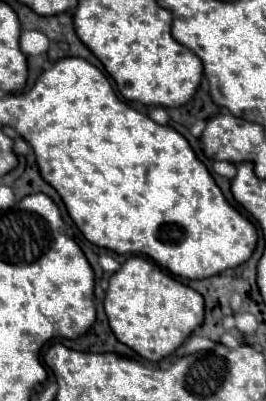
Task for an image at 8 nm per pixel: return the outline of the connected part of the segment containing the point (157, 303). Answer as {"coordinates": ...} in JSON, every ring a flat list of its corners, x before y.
{"coordinates":[[129,257,109,279,105,313,115,337,147,361,161,361,171,355,201,323,203,297,191,287,171,279,157,263,145,257]]}

